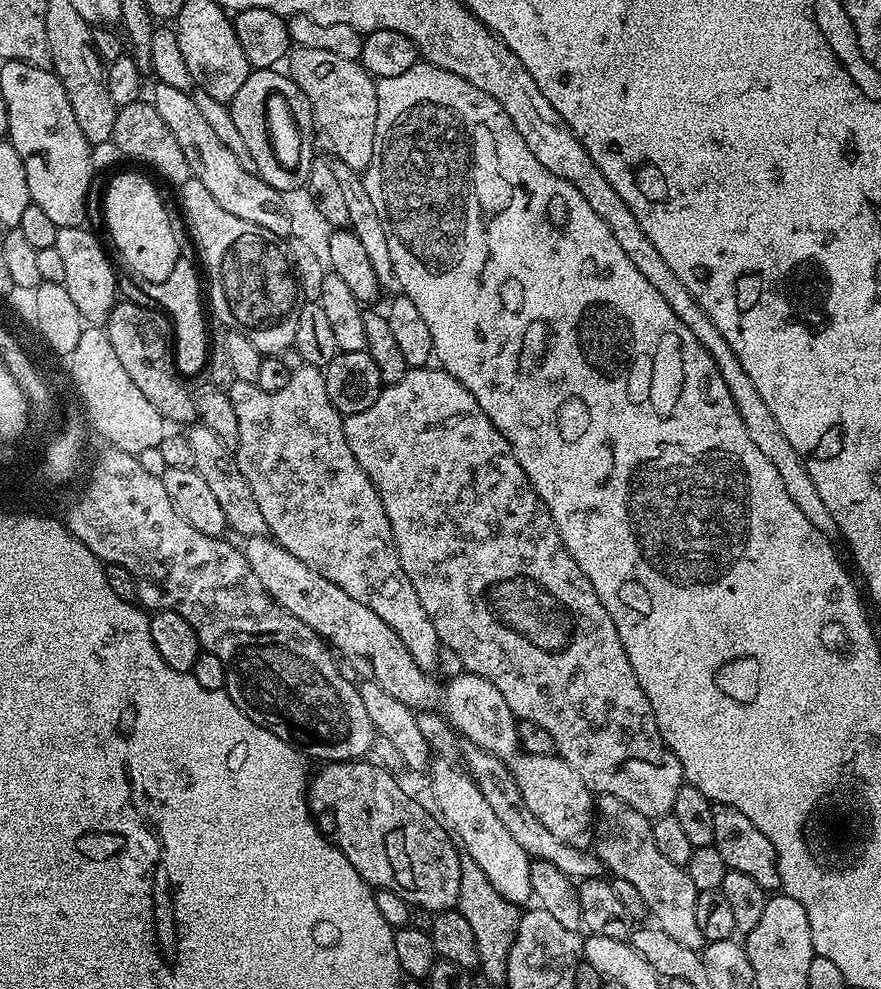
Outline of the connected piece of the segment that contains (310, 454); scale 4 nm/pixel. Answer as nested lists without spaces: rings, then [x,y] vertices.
[[[305,364],[303,368],[299,368],[292,374],[290,382],[286,382],[286,386],[282,386],[282,390],[267,392],[255,383],[252,384],[236,379],[226,391],[230,402],[234,402],[234,411],[238,414],[240,441],[236,449],[234,449],[236,464],[238,470],[242,472],[243,478],[249,483],[250,490],[253,491],[254,499],[258,502],[258,507],[266,520],[271,539],[281,544],[286,550],[290,550],[290,554],[294,554],[294,558],[306,562],[308,568],[318,570],[318,574],[322,574],[322,578],[326,578],[330,582],[334,582],[334,586],[346,590],[346,594],[350,594],[350,598],[362,602],[362,606],[370,606],[370,610],[374,610],[374,614],[378,614],[378,618],[382,618],[382,622],[386,622],[386,626],[390,626],[394,630],[394,634],[398,634],[398,638],[402,638],[402,646],[406,646],[406,650],[410,650],[416,665],[423,672],[435,673],[438,668],[438,654],[442,645],[438,634],[434,630],[434,622],[430,622],[430,614],[426,614],[422,601],[418,599],[418,593],[414,591],[414,586],[410,586],[410,578],[406,578],[406,570],[402,570],[402,562],[398,558],[398,550],[390,530],[390,518],[386,518],[386,510],[382,506],[382,498],[378,494],[376,487],[370,482],[366,470],[362,470],[362,466],[358,466],[358,458],[354,458],[354,454],[350,454],[350,446],[346,446],[344,417],[330,402],[330,394],[326,394],[323,371]]]

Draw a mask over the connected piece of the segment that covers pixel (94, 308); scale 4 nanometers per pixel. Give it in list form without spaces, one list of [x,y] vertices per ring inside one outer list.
[[[88,226],[58,228],[55,247],[66,269],[63,286],[70,293],[74,306],[78,306],[78,310],[89,325],[103,325],[111,314],[112,307],[118,303],[118,295],[116,296],[116,272],[112,269],[99,238],[88,229]]]

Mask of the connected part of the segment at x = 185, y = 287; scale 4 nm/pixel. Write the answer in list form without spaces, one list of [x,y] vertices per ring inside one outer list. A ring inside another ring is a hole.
[[[184,250],[181,251],[174,270],[170,270],[170,278],[166,278],[166,282],[140,280],[138,284],[141,290],[153,300],[149,301],[166,313],[174,333],[176,368],[185,378],[196,376],[199,372],[201,375],[205,371],[210,351],[210,327],[208,328],[207,322],[204,321],[204,304],[200,301],[200,280],[202,284],[202,276],[198,271],[193,253]]]

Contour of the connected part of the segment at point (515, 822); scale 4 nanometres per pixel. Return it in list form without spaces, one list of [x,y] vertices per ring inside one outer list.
[[[465,743],[462,748],[462,764],[468,775],[472,777],[472,781],[478,786],[478,790],[482,790],[482,795],[486,797],[486,803],[494,810],[495,816],[505,824],[506,831],[517,840],[522,850],[526,850],[529,858],[554,862],[554,866],[558,866],[562,874],[571,876],[576,882],[599,880],[605,875],[605,866],[594,851],[583,852],[582,849],[572,845],[575,843],[565,838],[554,838],[554,834],[550,834],[550,830],[546,830],[546,826],[542,826],[542,822],[538,822],[538,818],[530,814],[530,810],[522,802],[514,774],[497,756],[478,746]]]

